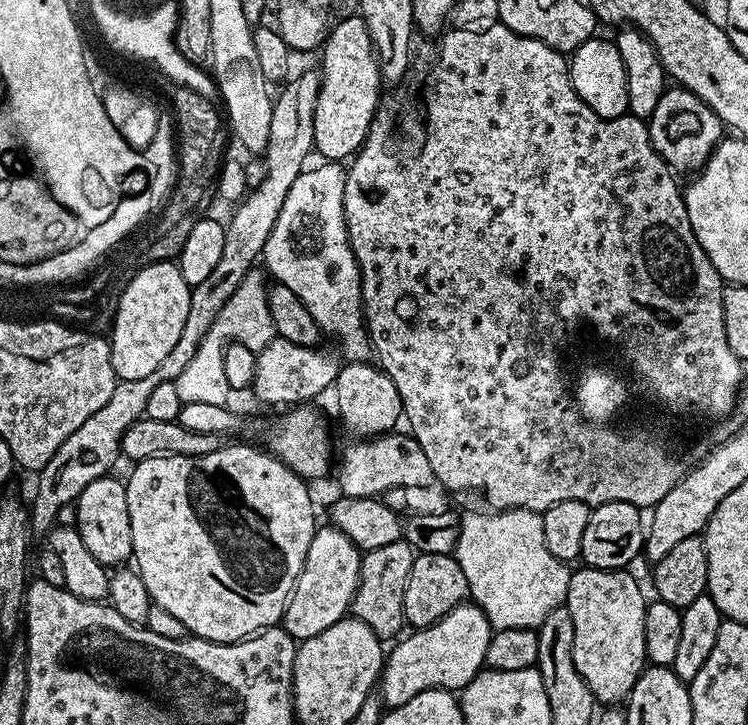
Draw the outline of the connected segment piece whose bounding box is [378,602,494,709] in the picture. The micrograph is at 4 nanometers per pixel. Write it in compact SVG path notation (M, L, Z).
M465 602L459 604L453 612L447 612L436 624L411 634L413 636L405 635L396 642L401 644L390 648L384 662L384 671L378 681L379 695L389 709L400 708L427 688L463 690L485 667L487 648L494 629L477 604Z

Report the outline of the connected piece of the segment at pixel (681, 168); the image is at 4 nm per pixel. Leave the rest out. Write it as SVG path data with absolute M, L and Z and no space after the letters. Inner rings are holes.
M679 86L664 91L647 126L654 150L676 174L699 172L726 132L725 125L721 124L718 114L714 114L710 106L706 106L693 92Z

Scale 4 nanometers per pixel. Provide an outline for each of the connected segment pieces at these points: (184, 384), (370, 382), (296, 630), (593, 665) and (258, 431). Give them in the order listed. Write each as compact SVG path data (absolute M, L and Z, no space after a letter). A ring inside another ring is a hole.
M250 271L246 274L246 278L242 278L238 290L234 290L234 294L226 302L226 306L222 306L222 310L216 315L214 326L210 326L200 347L200 352L194 354L194 358L186 366L186 370L182 370L182 374L178 374L175 383L178 398L181 399L182 404L210 402L211 404L227 405L230 389L226 382L226 370L222 370L222 362L216 357L219 357L223 353L224 347L230 343L241 344L252 352L260 353L276 336L276 328L272 325L268 305L269 285L264 284L265 273L259 271ZM211 356L213 356L213 360L208 360Z
M345 363L335 380L335 392L340 420L356 438L380 438L391 433L396 423L401 423L404 403L398 394L398 386L394 386L392 379L375 363Z
M331 526L317 527L314 538L310 542L310 550L306 550L306 562L292 587L292 595L288 605L284 607L282 627L299 642L314 638L314 634L322 634L334 622L345 619L352 607L352 598L360 585L360 565L362 553L350 538L346 538Z
M580 566L568 578L566 607L574 622L574 666L600 702L623 701L646 667L646 599L640 593L639 582L630 573L628 570Z
M292 406L281 416L269 420L256 420L252 424L251 439L276 456L287 468L294 470L305 481L320 480L332 464L332 436L324 416L314 406Z

